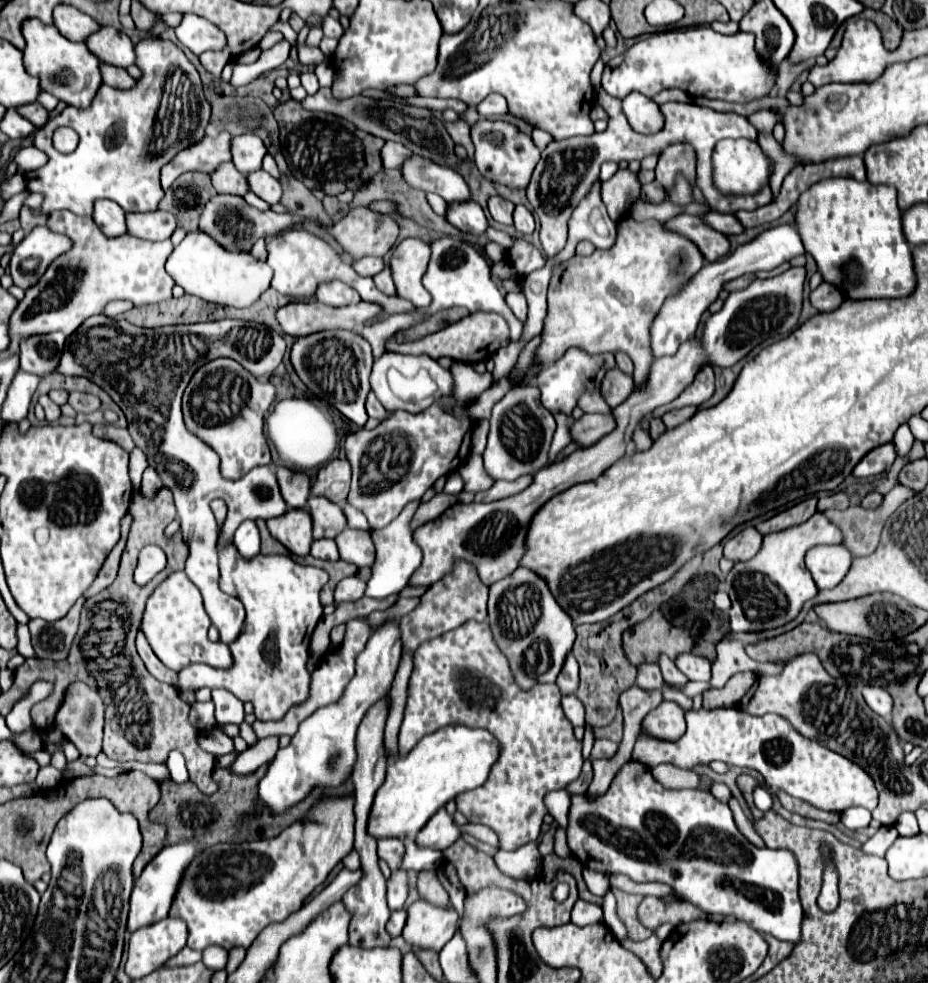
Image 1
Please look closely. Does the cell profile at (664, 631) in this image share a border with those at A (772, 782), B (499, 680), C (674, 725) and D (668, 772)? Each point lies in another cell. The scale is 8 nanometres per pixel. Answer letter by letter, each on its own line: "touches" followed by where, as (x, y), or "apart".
A: apart
B: apart
C: apart
D: apart

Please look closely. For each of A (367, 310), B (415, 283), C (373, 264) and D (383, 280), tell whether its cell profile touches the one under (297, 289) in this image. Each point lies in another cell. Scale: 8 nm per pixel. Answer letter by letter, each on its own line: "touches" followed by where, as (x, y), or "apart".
A: touches (374, 303)
B: touches (407, 300)
C: touches (358, 272)
D: touches (381, 290)

